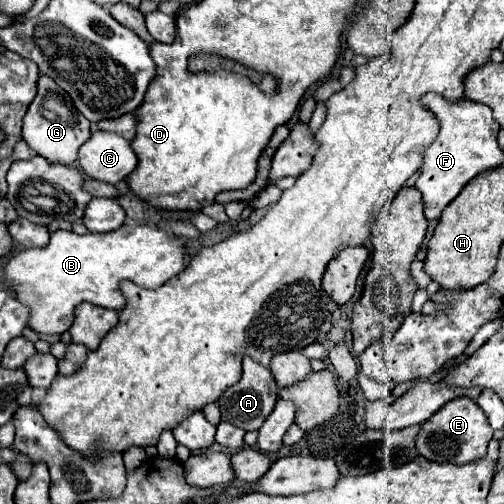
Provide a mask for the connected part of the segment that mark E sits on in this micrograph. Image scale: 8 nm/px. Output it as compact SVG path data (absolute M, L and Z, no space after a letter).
M456 398L444 404L444 408L436 412L432 420L426 420L420 426L420 432L416 436L416 450L432 462L468 464L472 460L486 456L486 448L488 442L492 440L492 432L494 430L490 428L484 412L472 398Z

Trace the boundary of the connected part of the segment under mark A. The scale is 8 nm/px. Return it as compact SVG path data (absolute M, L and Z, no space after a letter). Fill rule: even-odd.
M244 356L242 368L244 368L242 380L238 384L226 388L222 392L222 396L218 398L220 420L236 424L236 426L240 426L244 430L258 430L264 424L264 420L268 418L268 414L274 410L274 404L278 400L278 388L276 388L276 382L274 382L270 370L264 368L262 364L254 362L252 358Z

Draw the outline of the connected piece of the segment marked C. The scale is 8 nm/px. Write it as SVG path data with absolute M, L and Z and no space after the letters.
M94 130L90 140L78 152L82 172L106 184L118 184L138 164L130 142L112 132Z

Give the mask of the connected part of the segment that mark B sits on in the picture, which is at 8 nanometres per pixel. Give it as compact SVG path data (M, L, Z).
M128 222L122 228L106 234L84 234L78 236L74 232L56 230L50 234L50 242L46 248L30 248L22 250L16 256L12 256L4 266L4 284L12 290L16 300L30 308L28 326L38 334L64 334L72 324L72 312L80 302L90 302L100 308L108 310L120 310L124 308L124 296L118 288L120 280L132 280L134 284L142 288L158 288L164 282L168 282L172 276L176 276L180 270L184 270L184 242L180 238L168 238L166 232L160 228L152 228L146 224L134 224Z

